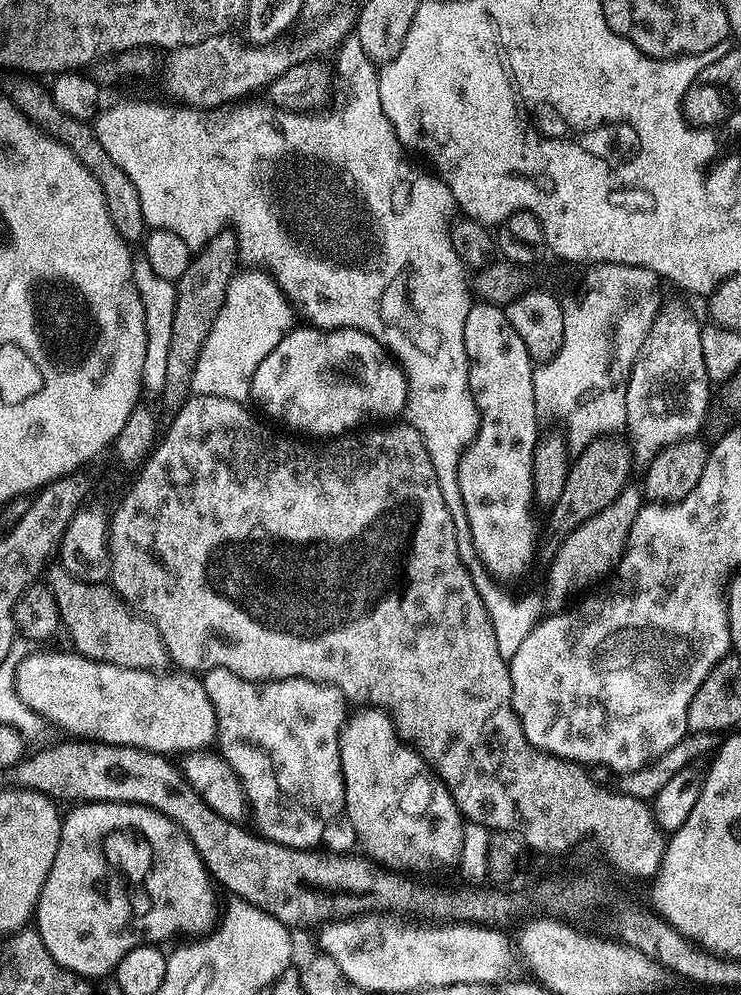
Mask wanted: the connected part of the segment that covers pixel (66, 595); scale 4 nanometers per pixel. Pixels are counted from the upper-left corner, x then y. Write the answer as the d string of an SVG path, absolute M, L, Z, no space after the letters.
M56 562L46 572L46 583L54 602L57 603L58 614L60 615L60 627L63 635L68 635L68 640L76 655L85 656L98 662L106 662L114 666L122 666L130 670L146 670L147 672L165 671L169 667L168 647L162 642L162 634L152 625L152 621L146 616L141 616L136 609L118 594L115 588L107 583L91 584L85 580L79 580L74 574L70 574L64 565Z

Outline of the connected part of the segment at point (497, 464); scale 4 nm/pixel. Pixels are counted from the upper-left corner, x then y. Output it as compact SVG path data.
M473 303L470 314L466 314L464 341L468 359L468 390L480 415L480 424L477 426L476 437L460 455L457 466L458 494L464 503L476 559L480 560L488 575L497 582L520 580L531 570L532 563L538 560L538 528L536 532L536 516L532 513L532 455L538 435L534 361L528 356L526 342L522 342L514 326L510 326L507 311L499 304Z

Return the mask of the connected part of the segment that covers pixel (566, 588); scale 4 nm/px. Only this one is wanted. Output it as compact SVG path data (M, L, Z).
M630 482L622 490L622 494L605 508L600 514L596 514L590 521L583 523L578 530L574 530L564 540L558 554L549 563L548 590L549 597L556 600L564 600L568 596L588 587L602 576L607 577L615 567L615 563L624 550L628 541L629 527L633 525L634 518L640 513L644 505L643 487L636 482Z

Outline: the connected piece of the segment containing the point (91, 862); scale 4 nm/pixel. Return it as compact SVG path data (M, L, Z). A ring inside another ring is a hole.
M80 802L75 805L72 813L63 817L60 826L60 841L58 842L58 854L54 858L54 866L50 866L50 874L46 878L46 886L42 886L42 894L36 903L34 913L34 927L39 932L46 950L50 950L50 958L58 962L68 972L73 972L77 978L84 976L104 976L115 973L118 962L130 951L140 944L159 945L160 940L168 940L179 932L196 932L192 934L207 933L217 921L218 904L216 908L216 894L213 883L205 868L198 850L194 850L194 842L181 828L166 814L162 814L153 808L147 808L141 804L119 804L118 802Z

